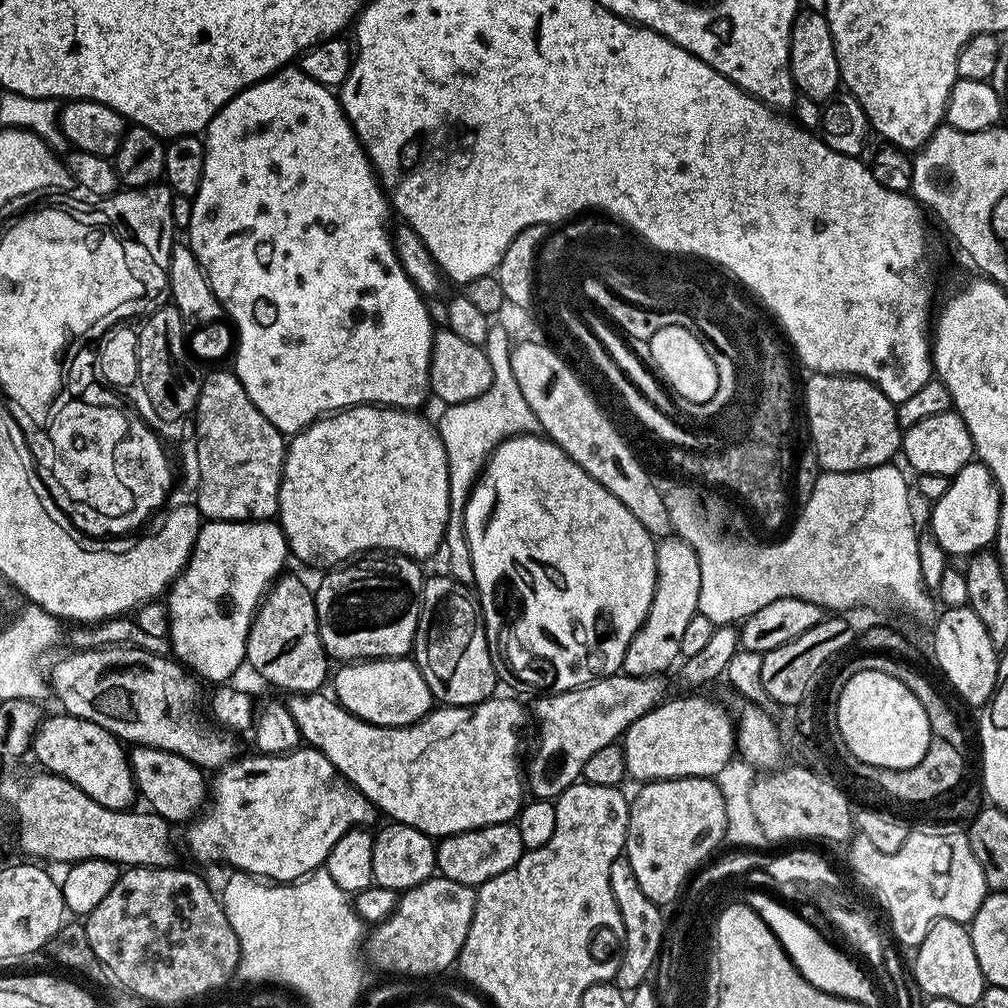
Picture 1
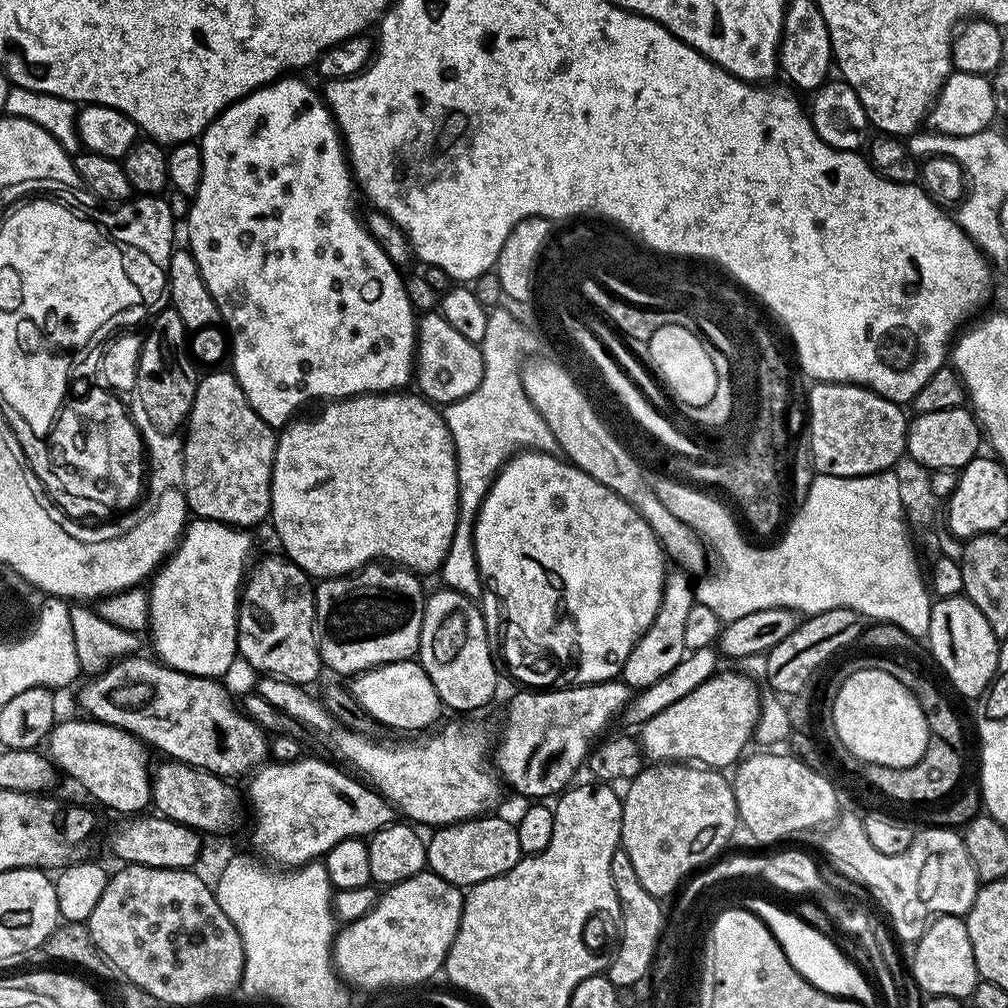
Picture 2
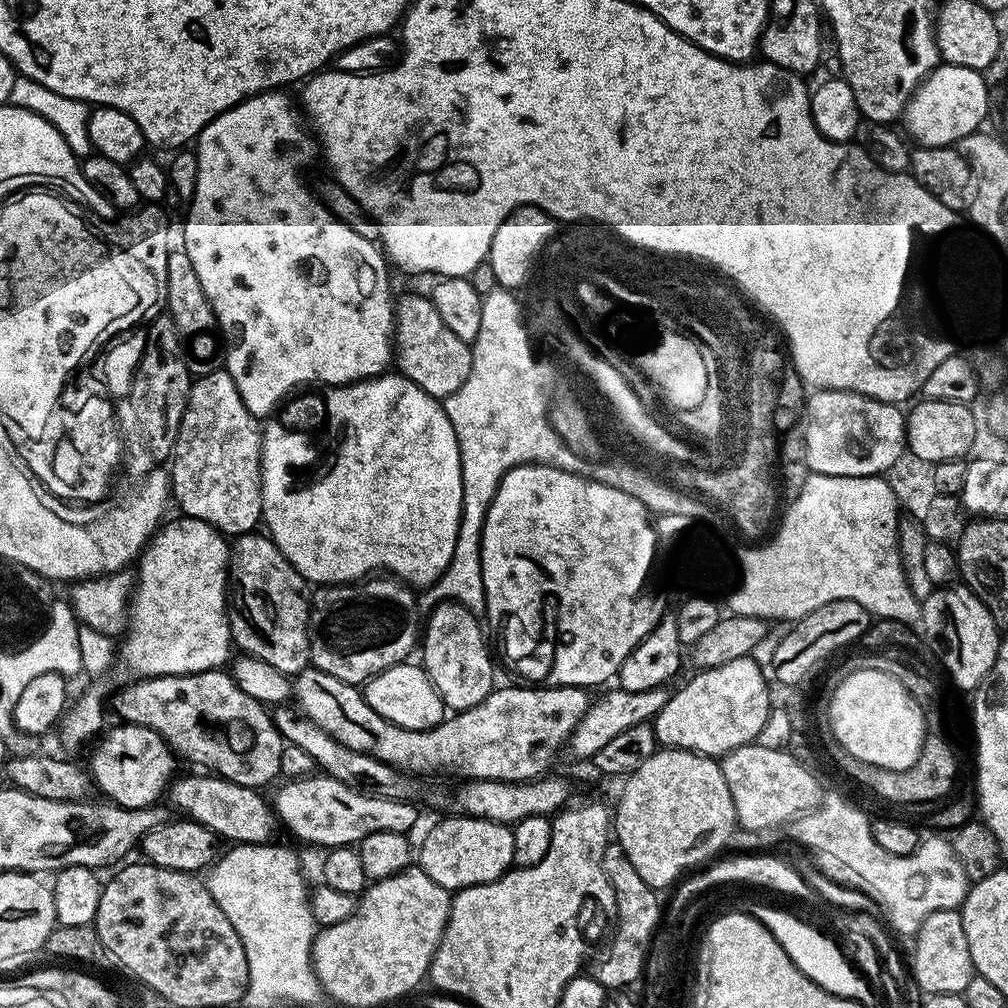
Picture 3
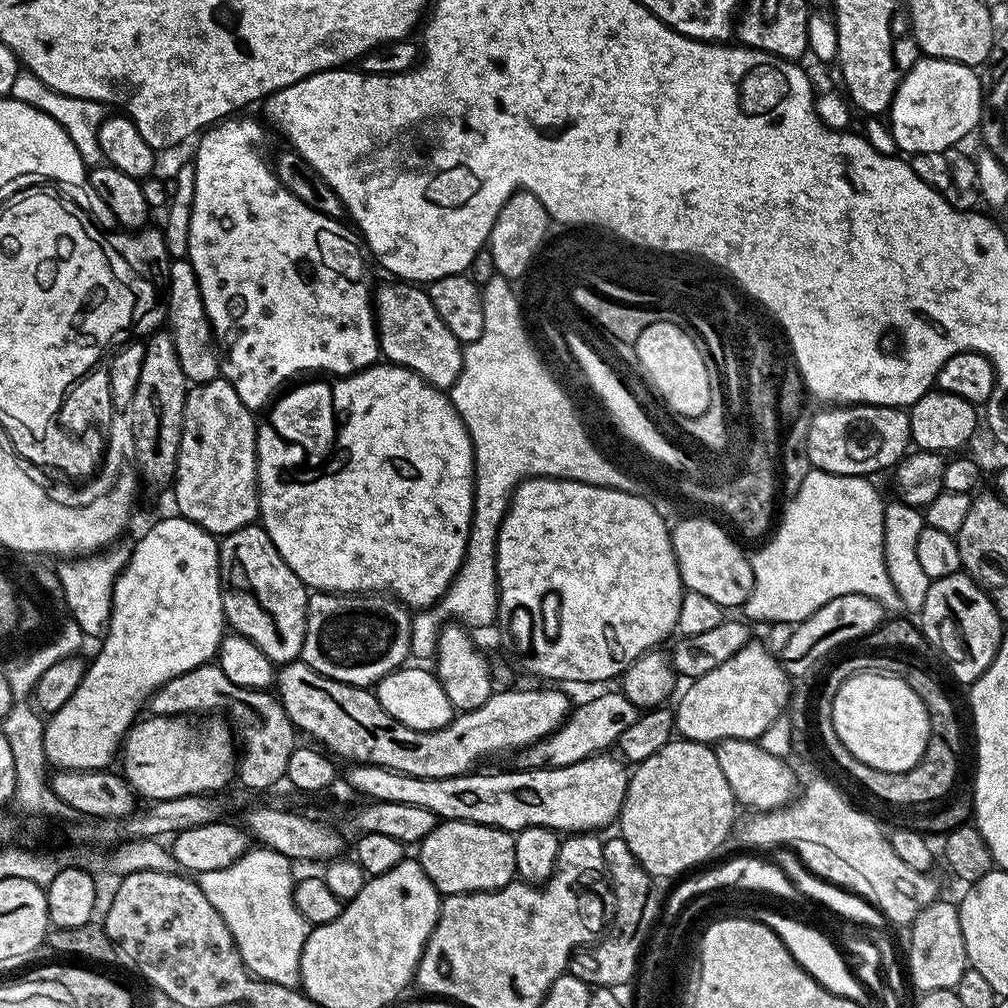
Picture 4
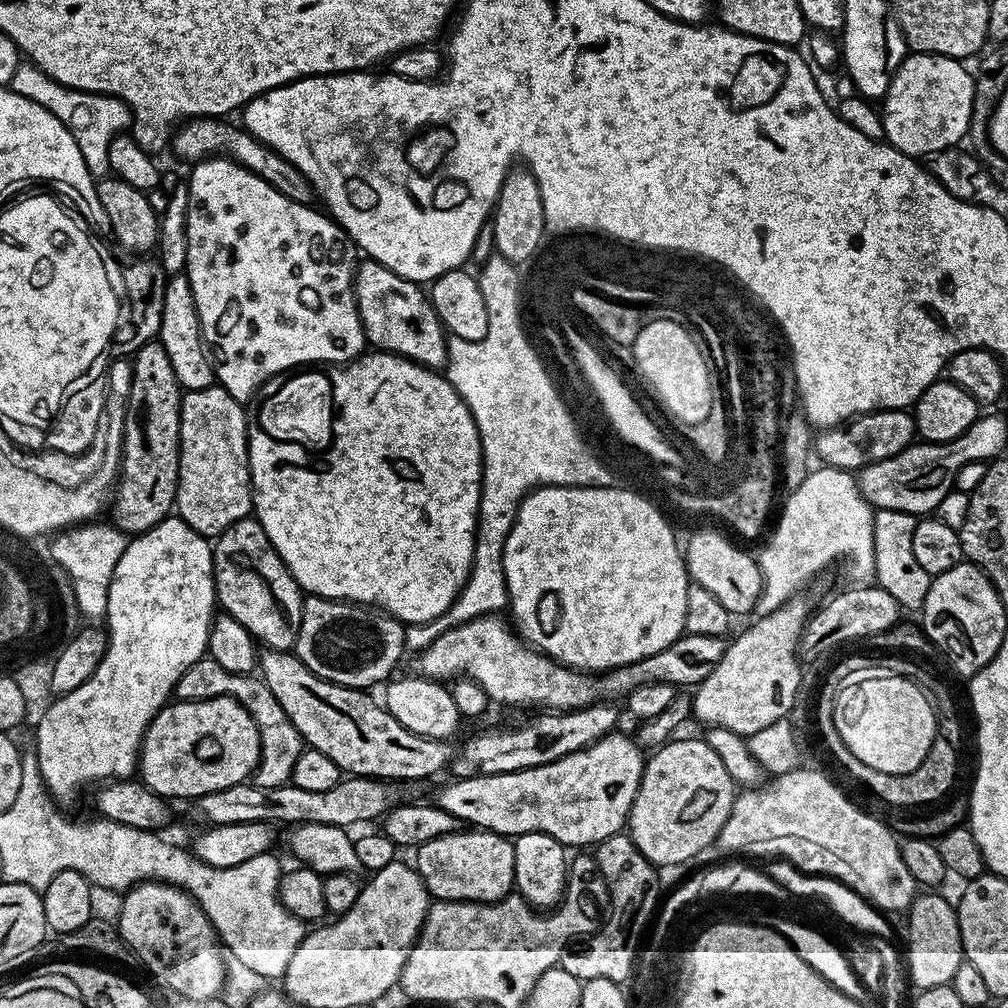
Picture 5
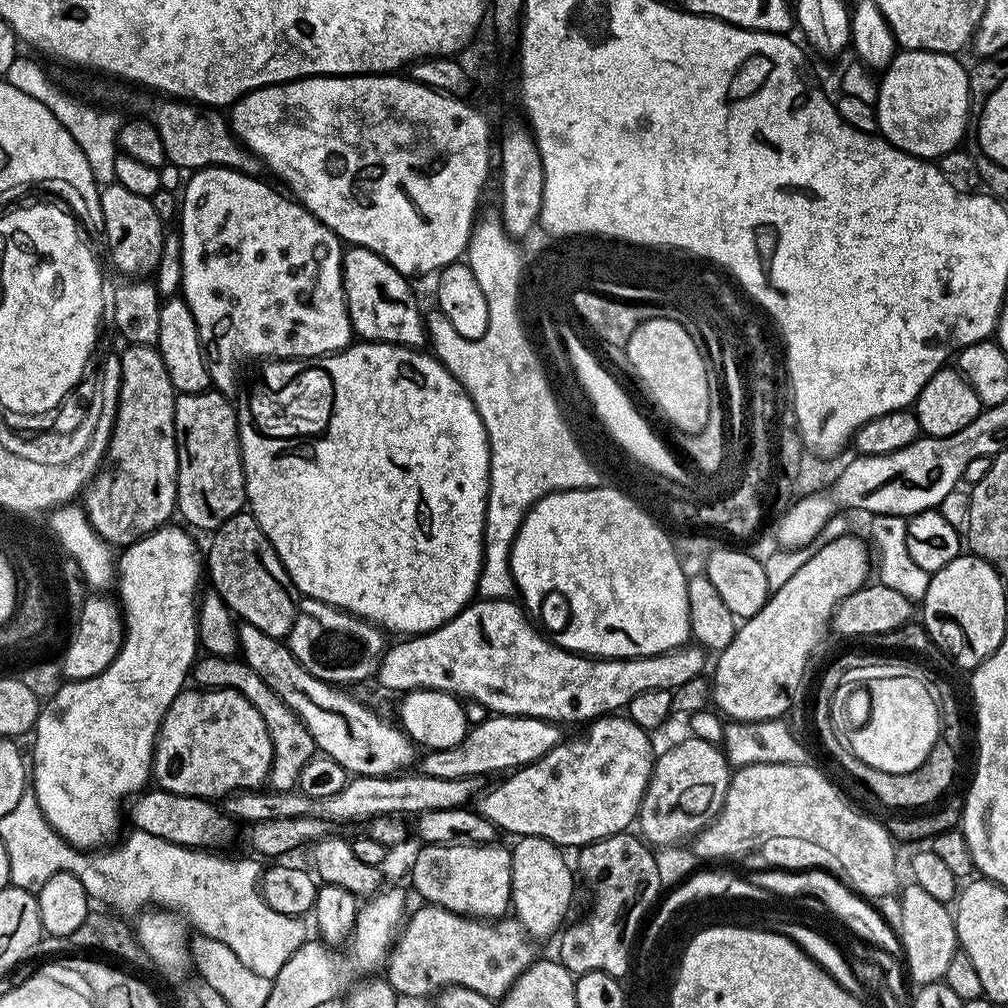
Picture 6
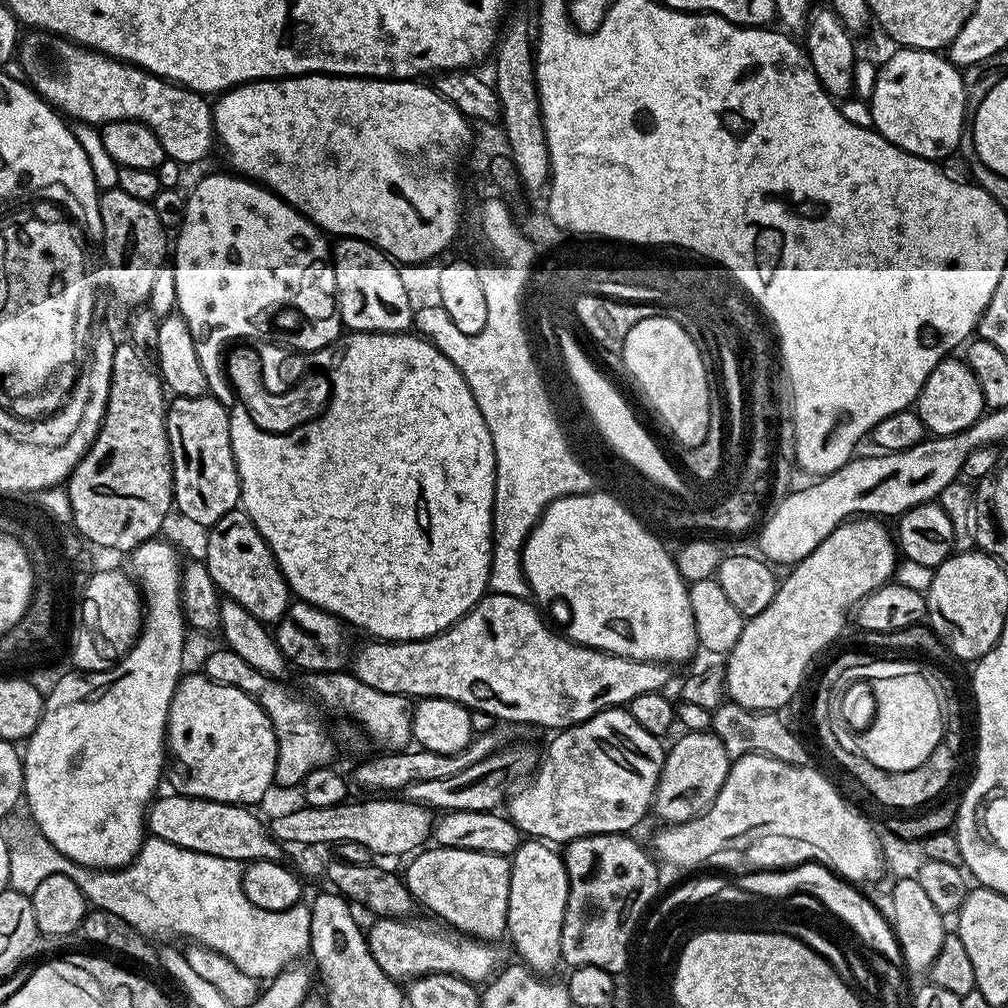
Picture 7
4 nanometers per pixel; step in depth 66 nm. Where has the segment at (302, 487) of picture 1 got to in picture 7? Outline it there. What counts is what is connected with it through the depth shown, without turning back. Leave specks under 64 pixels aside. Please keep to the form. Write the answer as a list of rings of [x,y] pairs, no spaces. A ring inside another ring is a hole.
[[[348,332],[337,340],[326,358],[331,363],[332,388],[336,388],[336,396],[328,400],[328,412],[324,412],[324,400],[304,400],[304,420],[300,420],[300,424],[296,424],[296,408],[292,408],[292,416],[284,420],[284,428],[276,428],[276,432],[272,432],[272,428],[264,432],[264,428],[248,416],[248,408],[233,404],[228,413],[230,446],[234,450],[240,479],[240,504],[254,526],[258,526],[262,538],[266,538],[291,595],[305,604],[313,604],[315,608],[339,616],[345,625],[361,628],[380,642],[425,640],[447,632],[484,599],[489,591],[488,575],[492,565],[496,459],[486,418],[482,418],[482,410],[478,410],[478,402],[458,366],[439,352],[431,340],[420,334],[412,335],[408,332]]]

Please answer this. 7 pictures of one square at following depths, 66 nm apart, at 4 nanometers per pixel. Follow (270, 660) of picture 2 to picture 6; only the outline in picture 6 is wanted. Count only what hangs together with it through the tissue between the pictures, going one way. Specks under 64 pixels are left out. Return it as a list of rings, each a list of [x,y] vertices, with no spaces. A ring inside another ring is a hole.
[[[242,510],[226,518],[211,536],[208,552],[206,548],[206,576],[212,579],[211,587],[224,599],[233,616],[243,623],[258,626],[262,634],[287,637],[294,626],[298,596],[286,566],[282,566],[270,538],[266,538],[251,511]]]

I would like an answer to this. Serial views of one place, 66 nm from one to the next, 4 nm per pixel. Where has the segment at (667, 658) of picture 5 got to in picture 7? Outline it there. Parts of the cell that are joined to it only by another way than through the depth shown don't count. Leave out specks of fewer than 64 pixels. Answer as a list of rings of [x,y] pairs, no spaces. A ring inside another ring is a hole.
[[[492,592],[485,595],[484,599],[478,601],[447,632],[442,632],[438,636],[431,636],[425,640],[393,640],[391,642],[368,642],[372,644],[362,645],[360,652],[358,648],[358,651],[355,653],[354,663],[351,665],[350,671],[353,676],[356,676],[362,682],[366,682],[366,686],[374,686],[374,690],[382,690],[382,694],[402,694],[409,698],[442,698],[450,702],[458,702],[463,708],[469,709],[476,714],[485,712],[486,715],[493,716],[496,720],[513,720],[516,724],[537,724],[540,728],[552,728],[551,730],[559,730],[569,728],[575,724],[581,724],[586,722],[586,718],[594,718],[594,714],[598,714],[602,710],[627,706],[630,701],[642,694],[664,692],[667,689],[666,686],[671,682],[673,672],[669,665],[658,664],[654,660],[631,660],[629,656],[615,656],[612,652],[599,652],[598,649],[588,648],[585,644],[575,644],[573,640],[568,639],[567,635],[560,633],[559,636],[554,629],[547,628],[544,625],[543,618],[535,612],[537,609],[531,603],[528,605],[528,603],[527,599],[519,600],[513,596]]]

